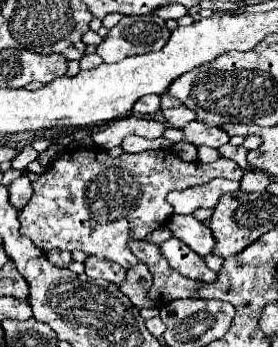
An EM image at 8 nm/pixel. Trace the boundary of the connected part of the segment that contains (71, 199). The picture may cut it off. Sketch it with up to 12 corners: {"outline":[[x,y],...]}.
{"outline":[[64,152],[18,212],[44,252],[130,270],[166,194],[240,180],[228,158]]}

